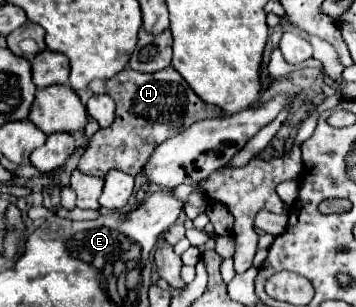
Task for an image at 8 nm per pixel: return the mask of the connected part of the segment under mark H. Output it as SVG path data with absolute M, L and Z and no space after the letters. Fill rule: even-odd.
M126 67L116 77L106 81L92 81L88 87L92 93L110 95L116 101L114 123L106 129L100 129L90 139L88 149L78 163L78 169L92 177L106 177L106 173L112 169L136 175L142 171L144 163L162 141L182 129L188 129L196 121L222 115L216 105L206 105L174 67L166 67L156 73L136 73L134 69Z

